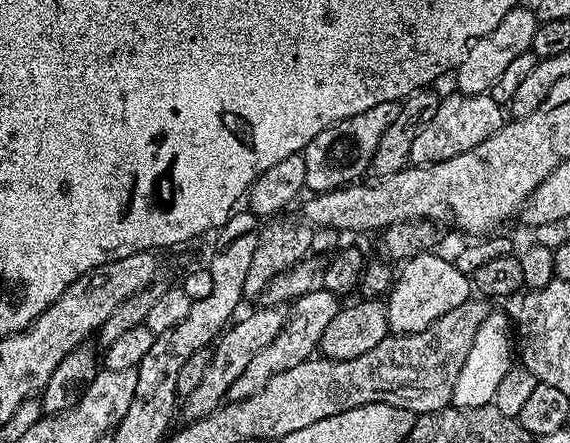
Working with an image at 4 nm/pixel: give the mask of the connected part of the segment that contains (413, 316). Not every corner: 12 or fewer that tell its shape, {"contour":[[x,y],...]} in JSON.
{"contour":[[449,256],[406,259],[384,301],[391,334],[471,300]]}

